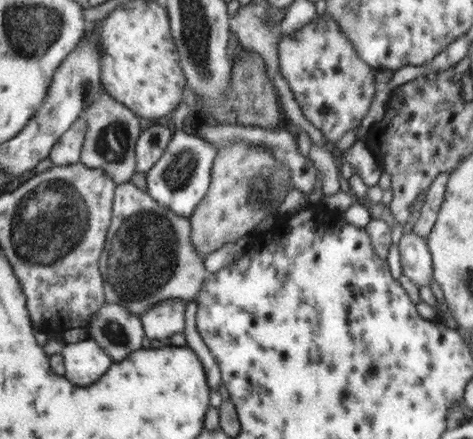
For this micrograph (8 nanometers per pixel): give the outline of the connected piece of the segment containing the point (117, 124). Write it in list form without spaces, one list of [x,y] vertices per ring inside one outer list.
[[[102,92],[84,111],[87,120],[83,149],[80,151],[80,163],[86,167],[101,169],[113,182],[123,183],[130,180],[136,172],[135,145],[139,135],[139,120],[119,100]]]

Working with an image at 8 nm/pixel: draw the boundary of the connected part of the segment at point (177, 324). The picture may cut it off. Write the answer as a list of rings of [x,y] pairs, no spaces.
[[[165,299],[156,302],[151,309],[141,313],[144,323],[145,338],[161,340],[173,334],[183,332],[183,299]]]

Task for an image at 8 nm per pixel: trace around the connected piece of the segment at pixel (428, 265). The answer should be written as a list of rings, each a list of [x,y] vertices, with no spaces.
[[[409,231],[402,234],[398,242],[400,273],[417,286],[427,285],[433,280],[432,262],[425,240],[425,237]]]

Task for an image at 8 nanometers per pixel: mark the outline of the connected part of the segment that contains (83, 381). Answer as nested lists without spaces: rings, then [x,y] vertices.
[[[91,338],[63,343],[60,353],[64,367],[62,376],[78,387],[89,386],[111,366],[109,354]]]

